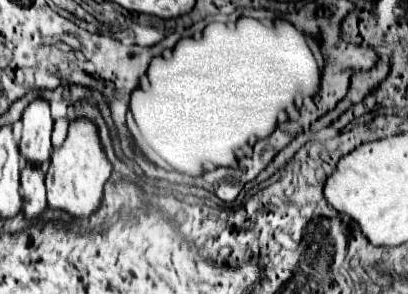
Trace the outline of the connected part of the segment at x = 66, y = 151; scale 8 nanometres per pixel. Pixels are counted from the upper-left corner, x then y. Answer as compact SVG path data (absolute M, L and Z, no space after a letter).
M77 119L69 125L67 139L59 149L51 153L51 163L45 175L47 207L61 209L71 217L83 219L93 215L103 199L103 185L111 175L111 163L107 161L97 137L97 127L87 119Z

